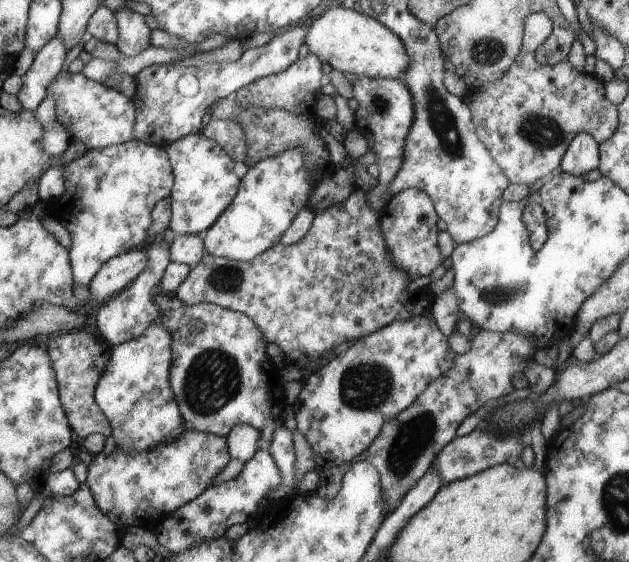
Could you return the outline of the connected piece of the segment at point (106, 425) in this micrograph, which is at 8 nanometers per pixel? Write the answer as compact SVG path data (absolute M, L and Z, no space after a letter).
M80 329L52 336L42 348L50 357L58 383L59 399L69 425L80 438L86 438L92 433L110 436L110 423L94 401L94 389L110 361L112 344L106 342L102 336L96 336L90 329Z

